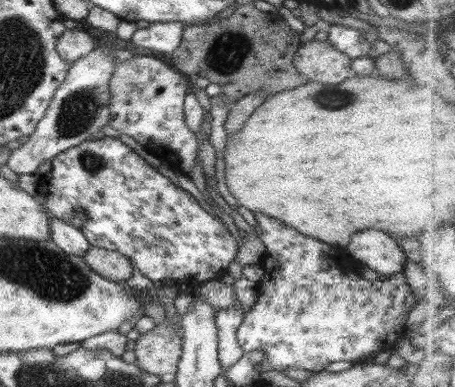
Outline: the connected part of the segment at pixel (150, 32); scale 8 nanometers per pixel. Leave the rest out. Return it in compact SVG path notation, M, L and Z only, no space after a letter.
M183 21L167 23L150 23L148 27L136 29L130 41L135 47L143 47L157 53L172 53L181 41Z

